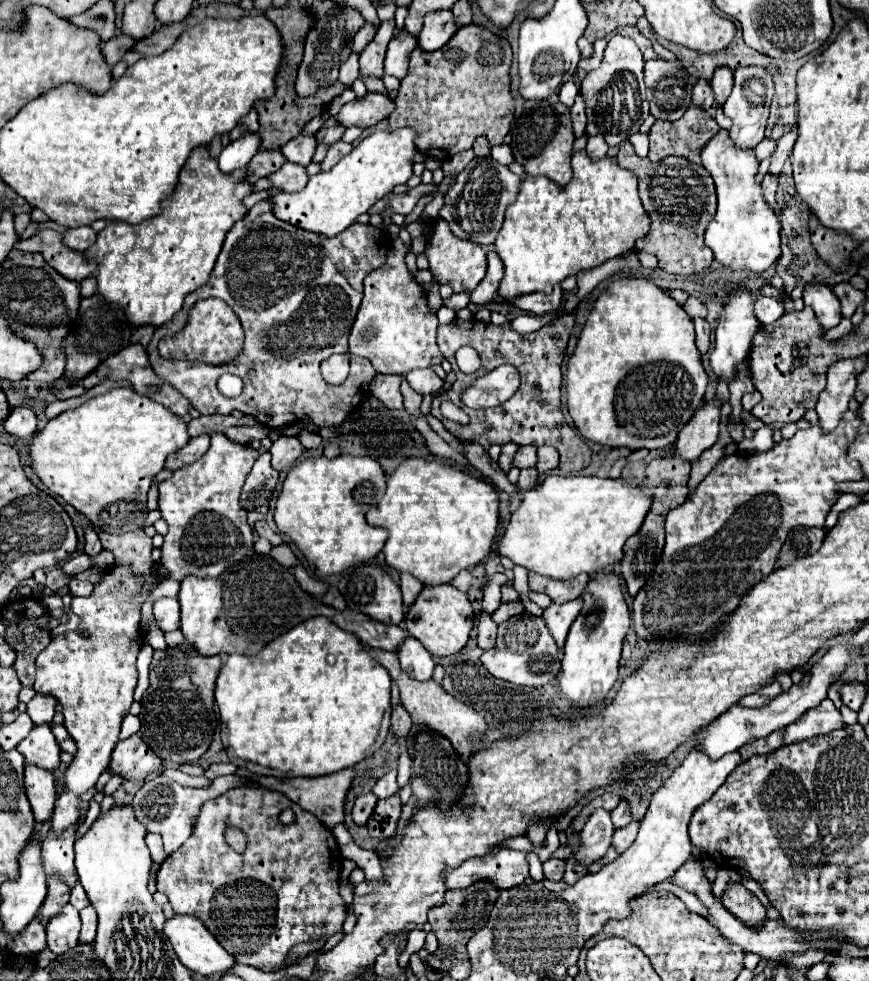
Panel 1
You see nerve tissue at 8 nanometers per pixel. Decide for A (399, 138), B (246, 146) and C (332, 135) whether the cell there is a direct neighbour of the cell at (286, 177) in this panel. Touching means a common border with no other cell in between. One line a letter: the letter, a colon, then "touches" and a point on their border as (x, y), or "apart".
A: touches (296, 190)
B: apart
C: apart

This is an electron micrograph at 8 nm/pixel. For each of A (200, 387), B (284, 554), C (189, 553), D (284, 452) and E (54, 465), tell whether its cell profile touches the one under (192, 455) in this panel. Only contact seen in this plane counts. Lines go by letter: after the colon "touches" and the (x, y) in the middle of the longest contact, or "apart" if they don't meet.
A: apart
B: apart
C: touches (197, 459)
D: apart
E: touches (176, 451)

